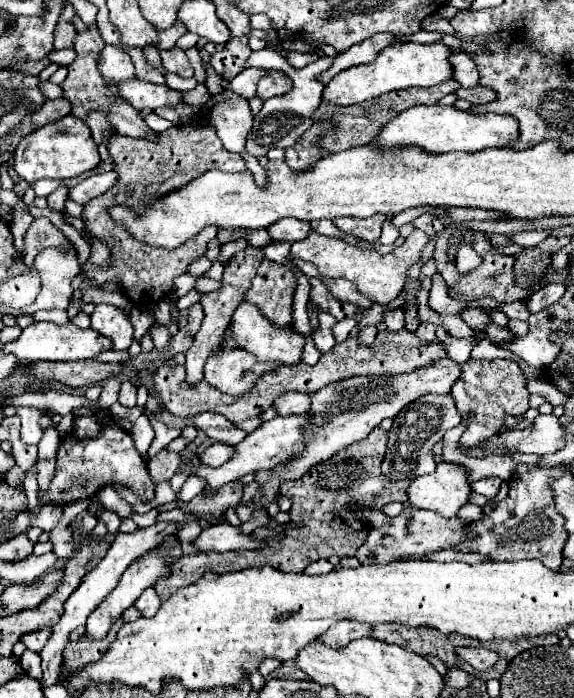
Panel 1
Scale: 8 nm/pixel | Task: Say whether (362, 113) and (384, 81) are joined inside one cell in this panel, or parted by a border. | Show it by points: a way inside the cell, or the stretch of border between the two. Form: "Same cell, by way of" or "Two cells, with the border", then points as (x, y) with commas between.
Two cells, with the border (321, 99), (327, 100), (329, 103), (338, 104), (338, 106), (351, 106), (376, 99), (378, 96), (391, 91), (411, 87), (430, 87), (439, 84)

